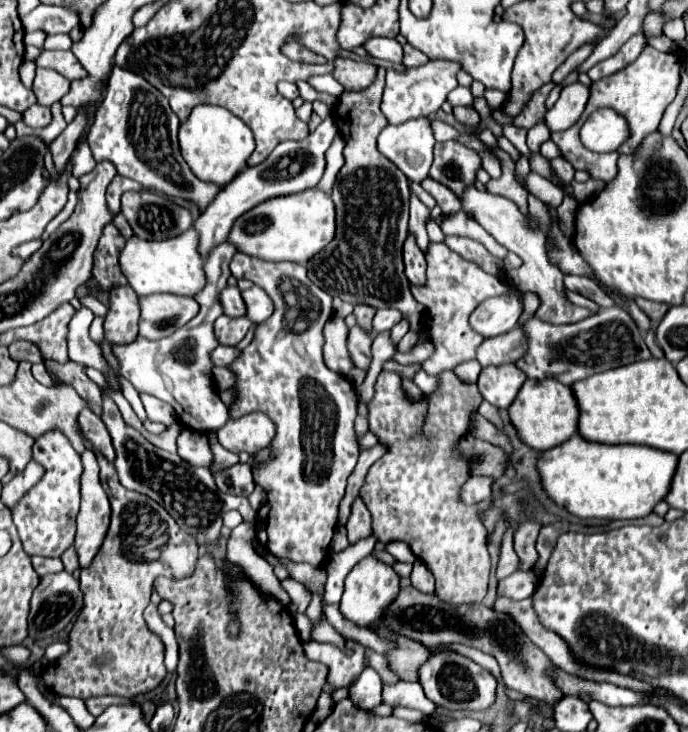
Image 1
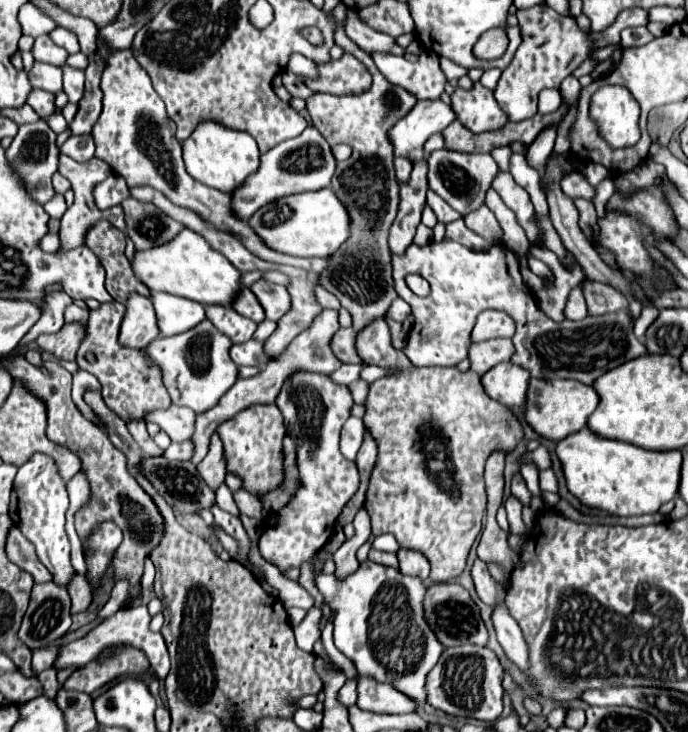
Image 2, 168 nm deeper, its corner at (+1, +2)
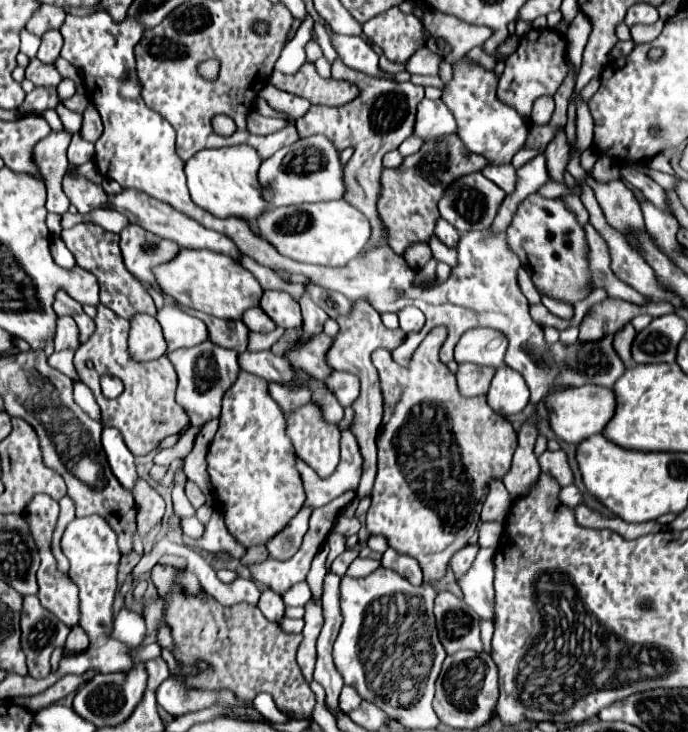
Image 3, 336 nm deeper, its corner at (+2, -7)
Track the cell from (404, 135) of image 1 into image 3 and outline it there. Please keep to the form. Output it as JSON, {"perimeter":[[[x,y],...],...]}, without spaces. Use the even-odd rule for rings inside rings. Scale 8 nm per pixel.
{"perimeter":[[[423,99],[417,109],[417,121],[413,135],[425,139],[441,139],[441,135],[449,135],[457,131],[457,123],[453,113],[445,107],[445,103]]]}

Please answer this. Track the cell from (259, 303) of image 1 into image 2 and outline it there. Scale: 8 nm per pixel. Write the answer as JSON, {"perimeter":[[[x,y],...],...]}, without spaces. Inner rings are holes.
{"perimeter":[[[258,280],[250,286],[250,290],[260,300],[268,320],[276,322],[286,314],[286,310],[290,310],[290,294],[286,286],[280,286],[268,280]]]}

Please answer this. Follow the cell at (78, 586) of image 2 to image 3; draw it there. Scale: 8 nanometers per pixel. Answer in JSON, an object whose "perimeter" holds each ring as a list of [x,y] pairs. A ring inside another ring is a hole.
{"perimeter":[[[77,625],[77,627],[73,627],[73,629],[71,629],[71,633],[69,633],[69,637],[67,637],[65,647],[67,647],[67,649],[71,649],[71,651],[81,651],[81,649],[85,649],[85,647],[87,647],[87,643],[89,643],[89,637],[87,637],[87,635],[85,635],[85,631]]]}

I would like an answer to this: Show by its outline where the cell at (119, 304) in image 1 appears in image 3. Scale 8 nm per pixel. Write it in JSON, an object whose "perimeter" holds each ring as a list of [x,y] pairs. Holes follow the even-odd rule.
{"perimeter":[[[137,313],[131,319],[129,331],[129,353],[135,361],[153,361],[165,355],[167,343],[161,333],[161,325],[155,317]]]}

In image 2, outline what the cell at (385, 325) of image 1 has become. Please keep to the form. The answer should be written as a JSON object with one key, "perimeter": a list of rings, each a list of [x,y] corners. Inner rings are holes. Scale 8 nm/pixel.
{"perimeter":[[[396,298],[394,302],[392,302],[392,306],[390,306],[390,310],[388,310],[388,316],[390,318],[394,318],[394,320],[398,320],[398,322],[404,322],[408,316],[410,316],[410,306],[402,300],[402,298]]]}

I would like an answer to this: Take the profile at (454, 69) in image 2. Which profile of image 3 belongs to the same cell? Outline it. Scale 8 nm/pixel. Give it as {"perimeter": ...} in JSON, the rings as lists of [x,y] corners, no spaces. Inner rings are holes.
{"perimeter":[[[421,47],[411,55],[411,59],[407,63],[407,71],[413,73],[413,75],[415,73],[419,73],[419,75],[439,75],[441,61],[443,61],[443,55],[433,53],[427,47]]]}

